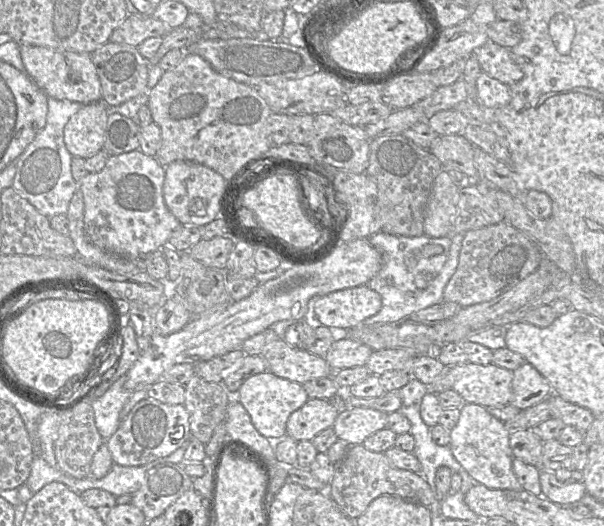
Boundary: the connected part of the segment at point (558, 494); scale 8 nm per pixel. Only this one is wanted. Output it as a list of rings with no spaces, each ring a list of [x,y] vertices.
[[[549,470],[539,471],[539,481],[542,496],[560,506],[574,505],[586,494],[582,481],[562,483],[557,480],[554,472]]]

